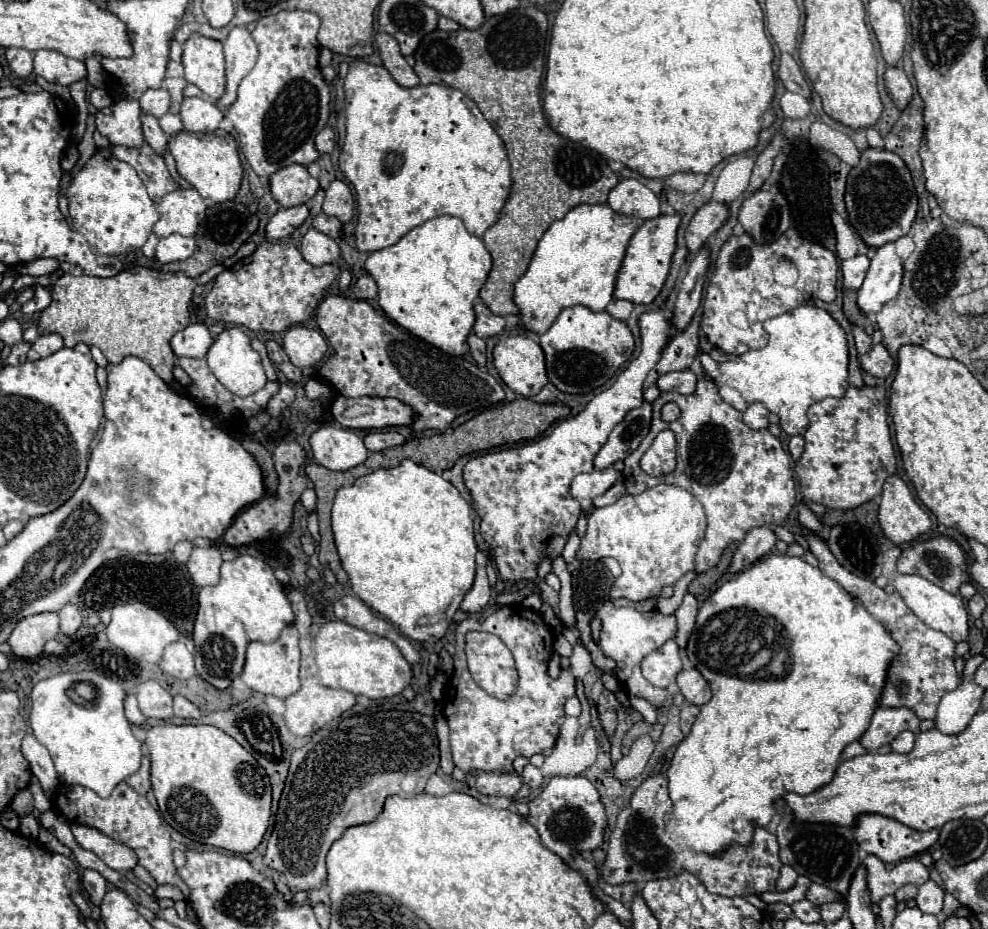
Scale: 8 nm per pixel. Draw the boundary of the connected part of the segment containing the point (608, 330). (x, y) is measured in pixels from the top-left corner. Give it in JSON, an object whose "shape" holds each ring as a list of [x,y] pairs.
{"shape":[[[583,305],[563,309],[559,313],[559,317],[553,321],[553,325],[539,337],[539,345],[543,347],[545,361],[547,361],[547,377],[563,393],[589,393],[589,391],[605,385],[607,379],[611,379],[619,371],[619,367],[631,357],[631,353],[635,349],[633,335],[623,321],[613,319],[605,311],[595,313]]]}

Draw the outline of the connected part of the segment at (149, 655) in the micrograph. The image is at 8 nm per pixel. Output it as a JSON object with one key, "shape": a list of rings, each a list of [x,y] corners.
{"shape":[[[125,603],[125,605],[115,605],[111,609],[111,623],[107,625],[107,639],[111,645],[125,651],[129,657],[145,659],[149,663],[159,663],[165,647],[179,639],[179,631],[169,619],[157,613],[157,609],[147,607],[145,603]]]}

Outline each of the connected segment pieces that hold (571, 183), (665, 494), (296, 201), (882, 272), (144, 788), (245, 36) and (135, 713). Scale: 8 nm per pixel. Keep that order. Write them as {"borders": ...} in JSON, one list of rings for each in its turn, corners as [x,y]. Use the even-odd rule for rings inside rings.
{"borders":[[[[535,5],[513,9],[505,15],[489,17],[479,29],[457,29],[453,31],[441,31],[435,29],[427,33],[417,51],[415,51],[415,73],[421,79],[423,85],[429,83],[443,83],[447,87],[455,87],[463,91],[467,97],[471,97],[477,107],[481,109],[483,117],[493,125],[493,129],[499,133],[499,137],[505,143],[509,161],[511,161],[511,195],[505,201],[505,207],[501,209],[497,225],[497,233],[493,233],[493,225],[487,229],[483,241],[487,251],[493,257],[493,269],[487,277],[487,283],[483,285],[479,297],[495,315],[517,315],[519,309],[513,303],[513,285],[515,281],[527,271],[529,261],[533,257],[533,251],[543,237],[543,233],[549,229],[549,225],[557,219],[563,219],[565,213],[579,203],[605,203],[609,191],[619,183],[617,175],[609,169],[607,159],[603,159],[595,151],[587,151],[583,147],[577,147],[577,143],[557,135],[543,117],[543,109],[537,109],[541,105],[539,99],[539,85],[543,75],[543,55],[545,55],[545,37],[547,37],[547,17],[543,11],[539,11]]],[[[663,483],[639,495],[625,495],[613,505],[591,513],[577,559],[597,561],[615,557],[623,573],[613,583],[611,599],[627,597],[631,601],[643,601],[659,597],[665,585],[673,585],[687,571],[695,571],[697,547],[705,531],[705,507],[689,491]]],[[[293,163],[271,175],[269,189],[281,207],[295,207],[307,203],[317,193],[319,181],[303,165]]],[[[887,243],[875,251],[865,281],[857,291],[859,309],[865,315],[879,313],[885,301],[895,299],[899,295],[901,279],[903,279],[903,261],[897,257],[895,245]]],[[[145,755],[145,757],[141,759],[139,771],[125,779],[125,781],[129,783],[129,787],[133,787],[139,795],[145,795],[145,793],[149,791],[149,787],[151,787],[151,781],[149,781],[149,763],[151,763],[151,761],[149,761],[149,757]]],[[[235,27],[223,41],[223,47],[227,61],[227,89],[217,105],[229,107],[237,99],[237,87],[241,79],[249,73],[249,69],[253,69],[257,61],[257,45],[247,27]]],[[[127,693],[127,697],[125,697],[125,715],[133,725],[143,725],[147,721],[145,715],[139,711],[137,697],[133,693]]]]}

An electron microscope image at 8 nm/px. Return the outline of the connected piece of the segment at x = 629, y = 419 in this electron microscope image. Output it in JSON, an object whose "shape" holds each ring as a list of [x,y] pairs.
{"shape":[[[643,403],[637,409],[631,409],[625,419],[611,431],[607,443],[599,449],[593,459],[595,469],[607,469],[615,461],[625,459],[631,451],[639,447],[643,437],[651,427],[651,403]]]}

